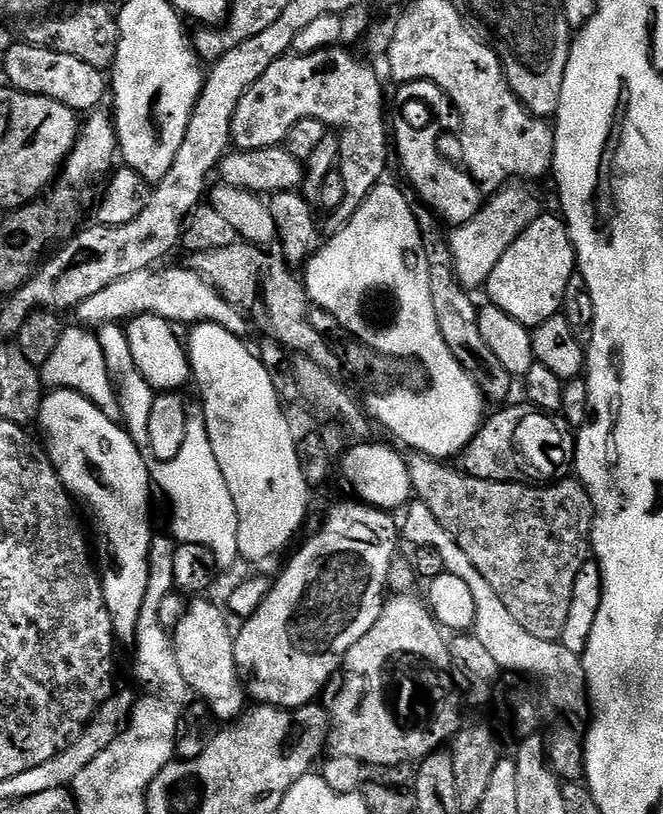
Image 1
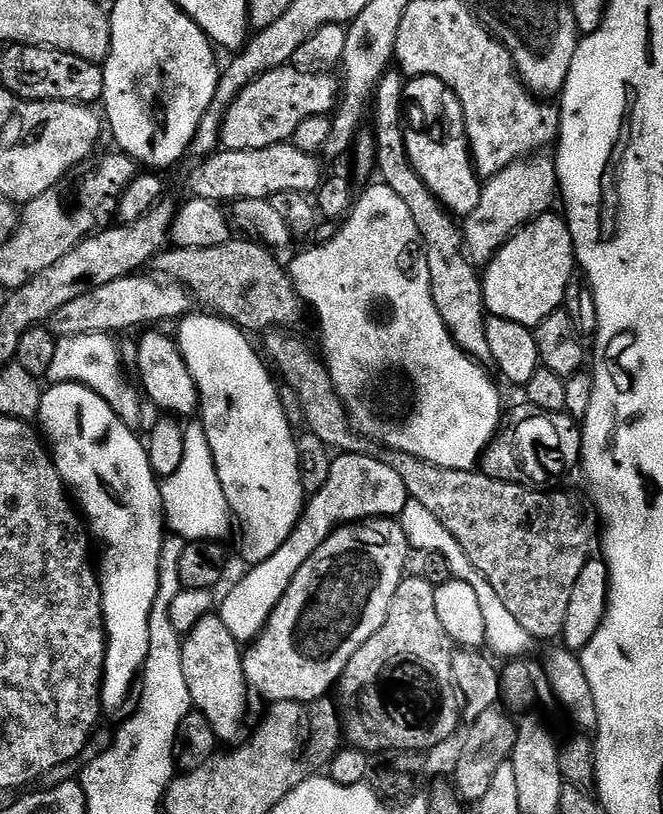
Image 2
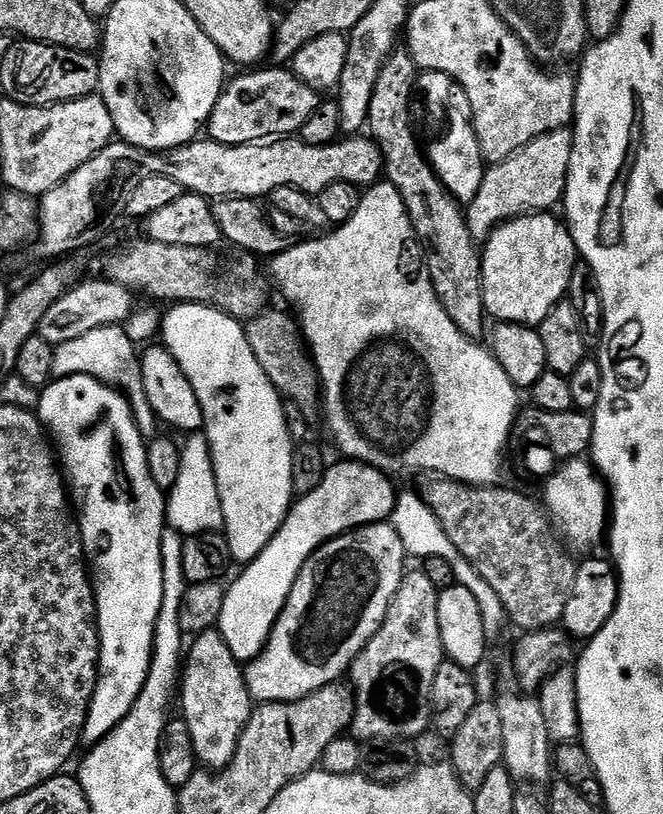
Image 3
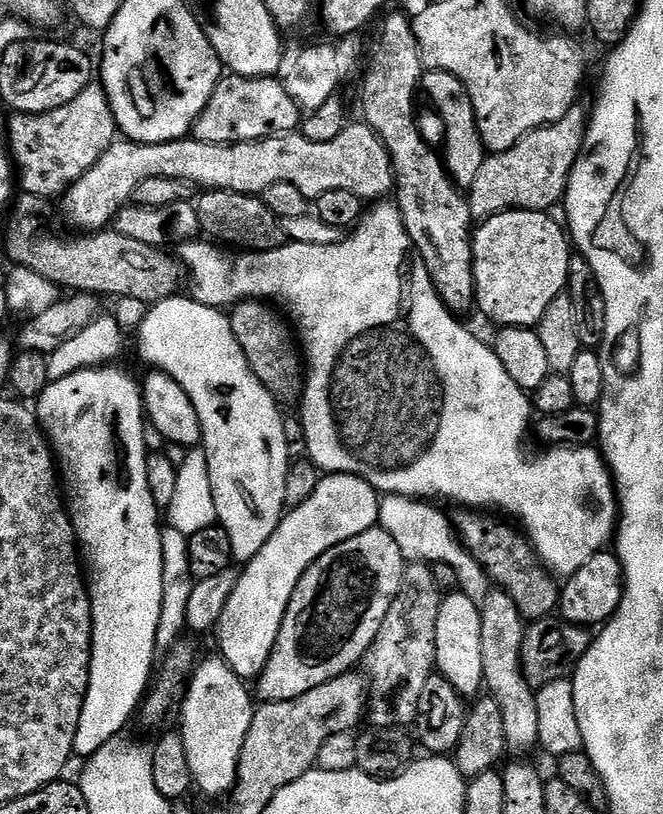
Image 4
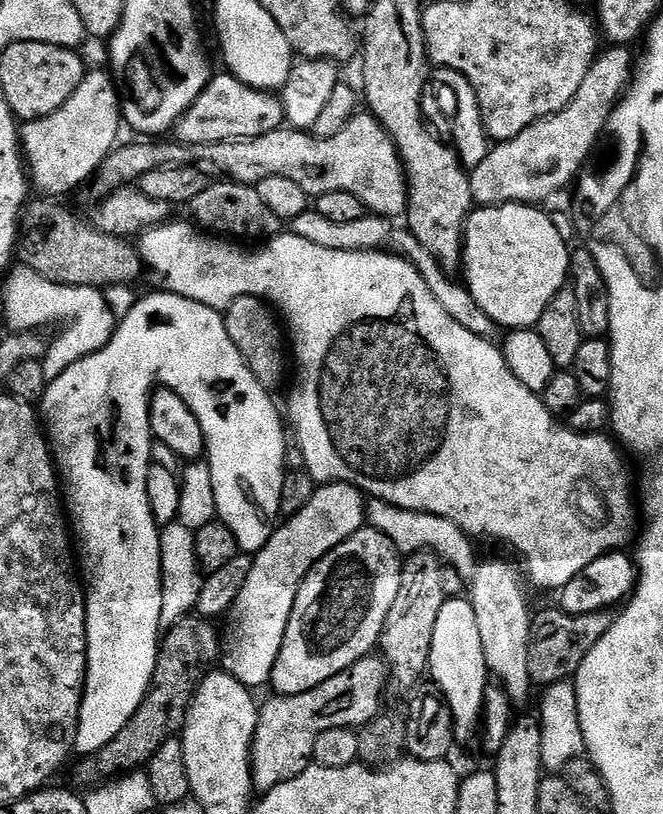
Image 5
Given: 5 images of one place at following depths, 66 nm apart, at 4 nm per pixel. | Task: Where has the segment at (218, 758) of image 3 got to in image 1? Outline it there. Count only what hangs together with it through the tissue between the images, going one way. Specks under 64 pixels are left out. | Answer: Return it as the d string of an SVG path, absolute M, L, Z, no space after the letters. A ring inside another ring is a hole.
M208 598L193 599L196 601L185 607L183 616L171 633L174 652L188 688L195 695L196 692L200 695L197 697L208 705L217 721L231 722L246 708L246 692L234 658L234 632L233 629L228 629L229 617L225 609L204 599Z

